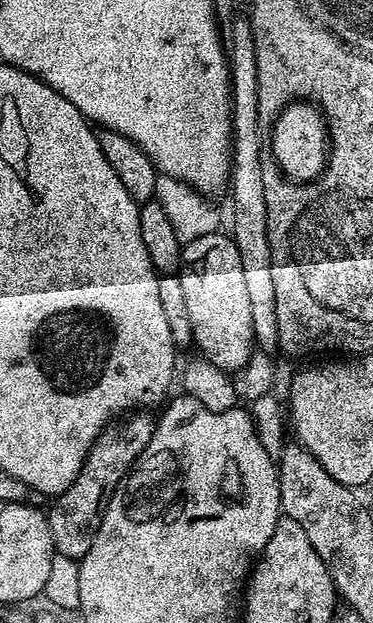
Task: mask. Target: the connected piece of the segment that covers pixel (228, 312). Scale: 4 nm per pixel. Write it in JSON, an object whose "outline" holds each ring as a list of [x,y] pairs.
{"outline":[[[215,232],[185,243],[182,248],[182,265],[177,271],[177,276],[180,285],[184,287],[188,317],[192,319],[193,345],[198,346],[199,350],[197,353],[220,370],[240,371],[250,358],[256,343],[252,328],[252,304],[248,304],[248,288],[244,288],[240,252],[236,252],[233,238],[229,233]]]}

